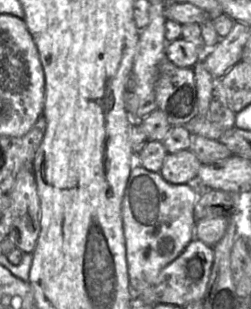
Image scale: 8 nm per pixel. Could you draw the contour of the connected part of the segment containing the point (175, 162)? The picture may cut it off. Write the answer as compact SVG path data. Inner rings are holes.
M186 149L167 153L159 173L171 184L196 184L200 166L197 156L190 149Z

